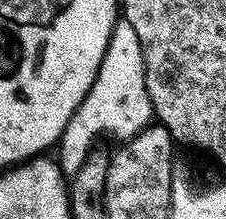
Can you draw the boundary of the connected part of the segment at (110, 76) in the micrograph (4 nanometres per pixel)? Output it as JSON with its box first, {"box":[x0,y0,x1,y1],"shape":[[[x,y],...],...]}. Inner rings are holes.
{"box":[56,20,154,176],"shape":[[[119,20],[112,28],[104,60],[100,60],[100,68],[96,72],[96,80],[92,80],[92,88],[88,88],[88,96],[84,96],[56,143],[56,161],[62,167],[63,175],[72,176],[90,151],[95,149],[97,142],[94,141],[101,134],[117,140],[129,140],[154,121],[154,109],[146,91],[144,52],[140,48],[140,40],[132,24]]]}

